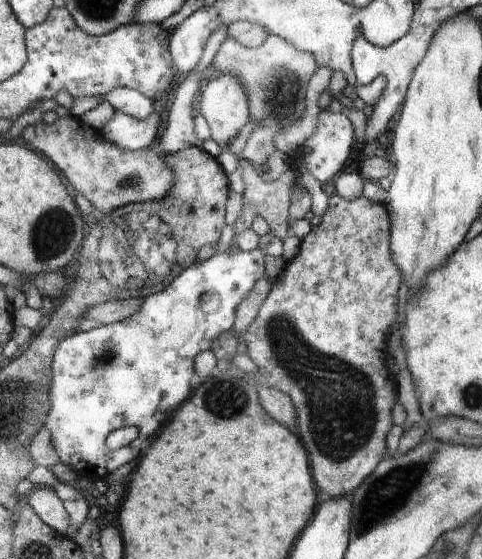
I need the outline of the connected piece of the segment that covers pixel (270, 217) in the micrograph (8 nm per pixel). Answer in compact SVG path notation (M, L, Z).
M247 161L247 163L244 163L243 165L241 177L245 185L245 189L242 193L245 211L243 211L243 217L235 223L235 231L237 231L237 236L240 233L243 233L243 231L248 230L251 225L253 225L253 219L259 215L269 226L269 232L283 241L284 237L289 235L288 207L290 206L290 201L288 195L290 194L290 187L295 179L293 169L291 168L286 170L275 182L263 181L263 179L259 177L259 173L257 173L257 171L253 171L252 163Z

